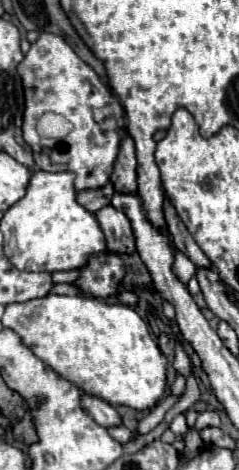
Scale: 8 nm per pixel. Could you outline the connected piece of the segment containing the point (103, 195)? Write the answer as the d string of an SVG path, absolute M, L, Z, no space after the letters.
M111 182L105 188L97 188L97 190L83 190L77 194L79 204L83 204L83 208L87 208L91 214L95 214L99 208L107 206L111 202L113 196L113 186Z

